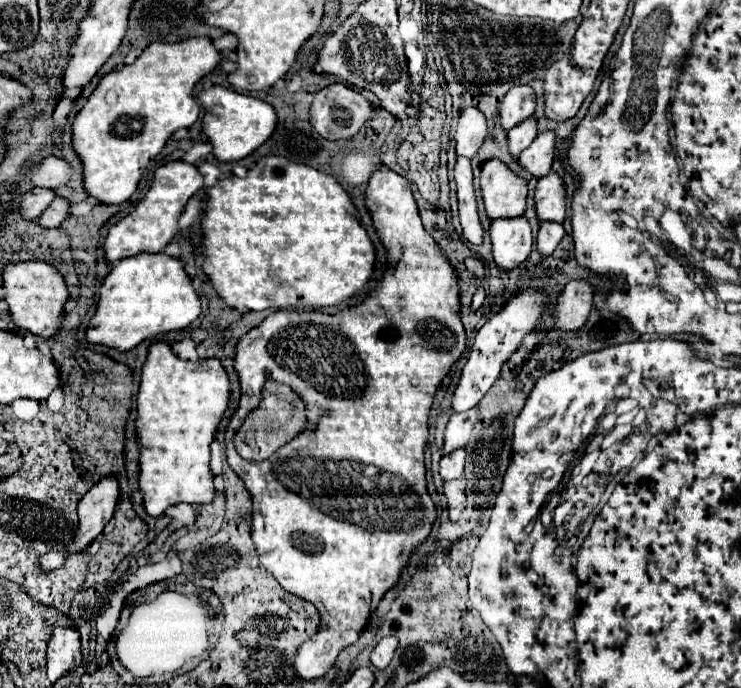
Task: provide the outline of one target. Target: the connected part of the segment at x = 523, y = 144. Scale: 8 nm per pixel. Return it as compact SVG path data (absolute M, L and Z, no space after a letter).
M527 118L523 126L515 126L515 130L509 130L507 148L511 158L519 158L519 154L531 146L535 136L537 136L537 122L533 118Z

